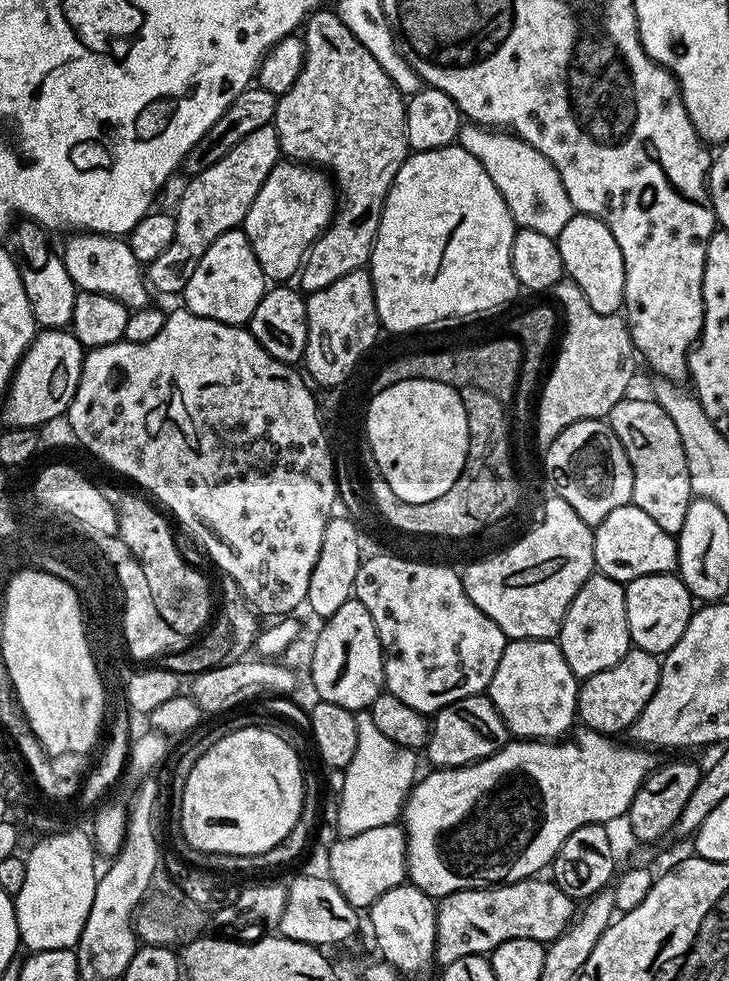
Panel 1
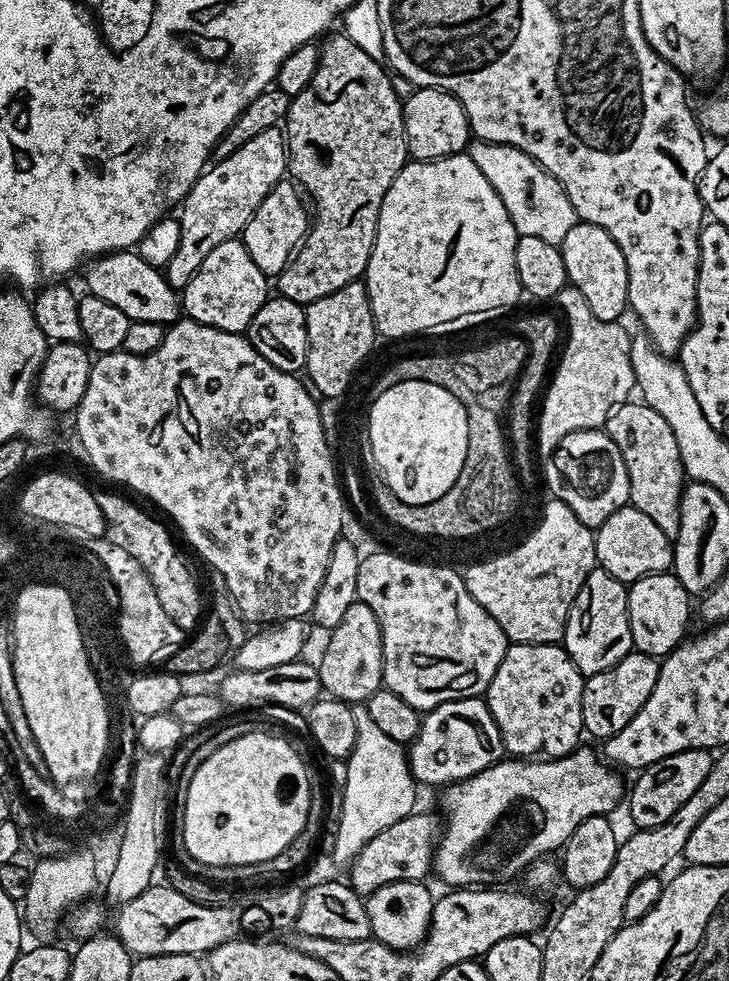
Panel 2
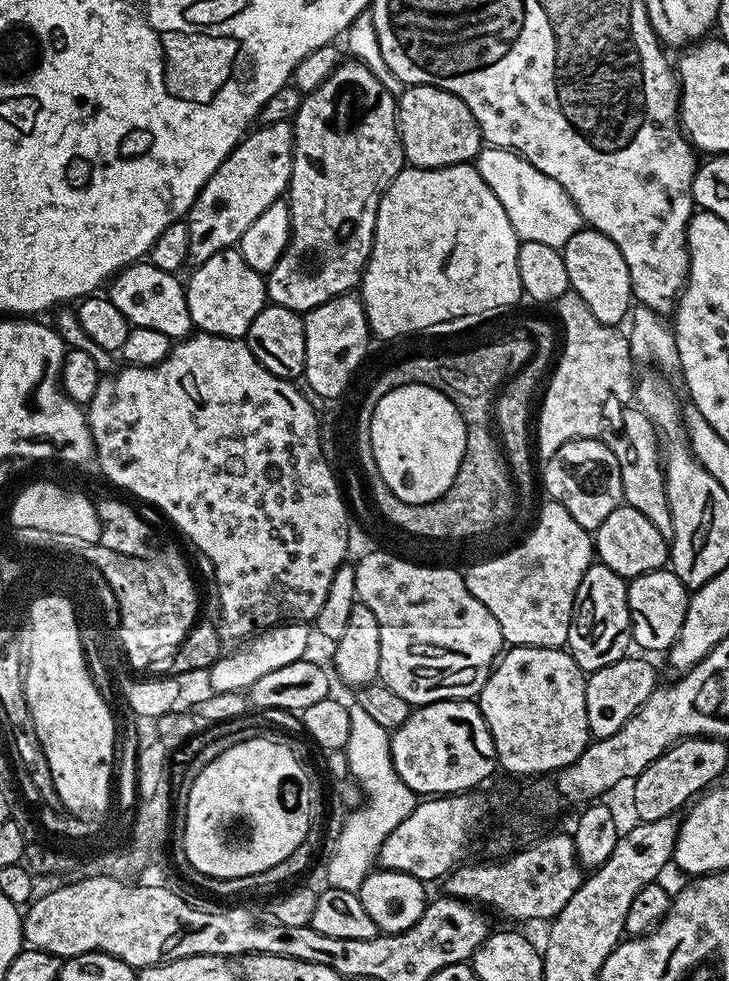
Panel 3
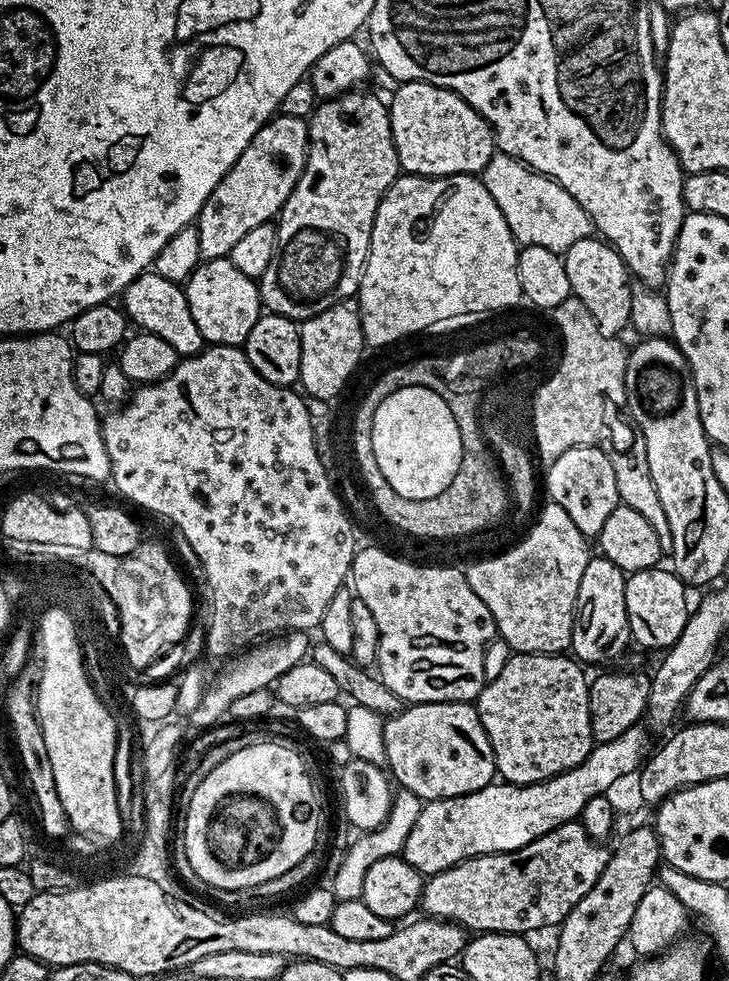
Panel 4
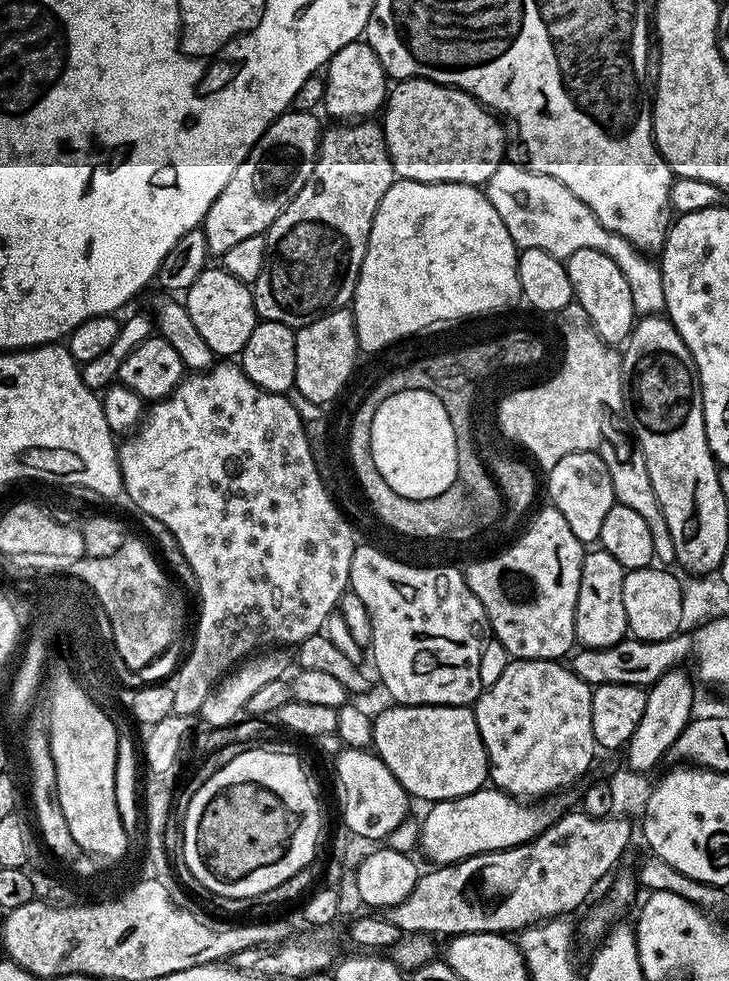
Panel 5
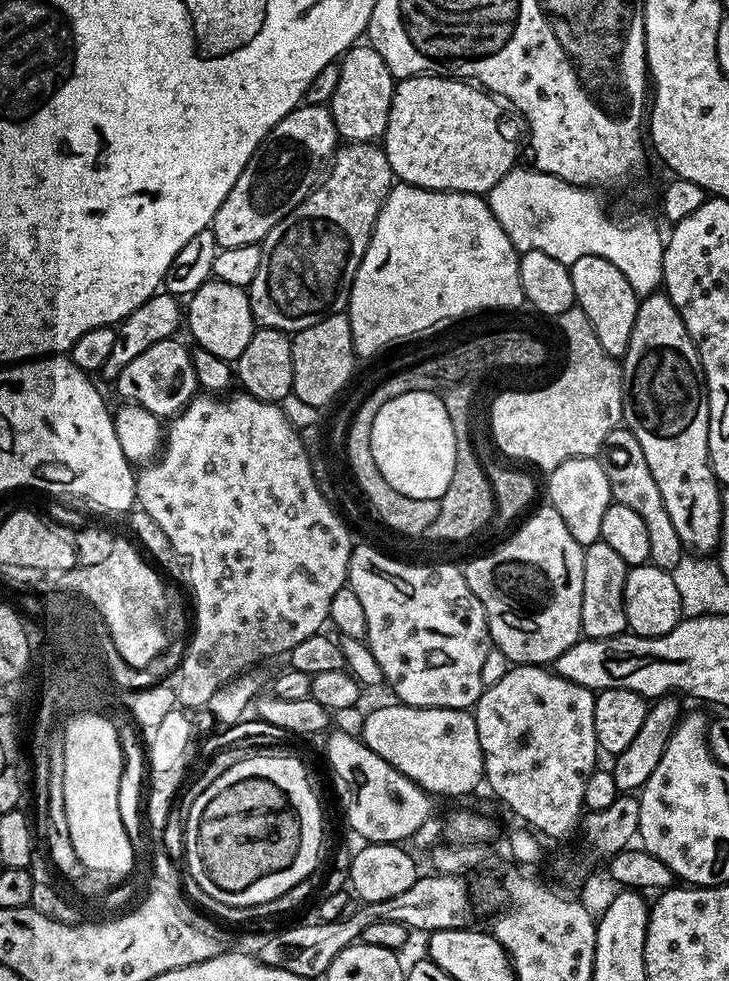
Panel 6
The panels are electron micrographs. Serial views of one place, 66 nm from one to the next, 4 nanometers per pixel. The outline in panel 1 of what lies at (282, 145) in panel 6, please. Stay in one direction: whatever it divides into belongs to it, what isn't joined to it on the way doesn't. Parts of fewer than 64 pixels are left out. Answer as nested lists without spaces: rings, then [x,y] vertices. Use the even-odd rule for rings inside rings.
[[[266,124],[247,134],[208,169],[193,175],[180,196],[180,205],[174,208],[176,225],[170,246],[166,246],[166,250],[146,266],[149,285],[155,291],[157,288],[160,292],[183,293],[198,262],[202,262],[202,254],[210,250],[210,242],[214,242],[218,234],[226,234],[230,229],[243,225],[254,198],[258,198],[258,190],[262,190],[262,182],[266,182],[270,170],[274,170],[281,160],[278,134],[272,124]]]

